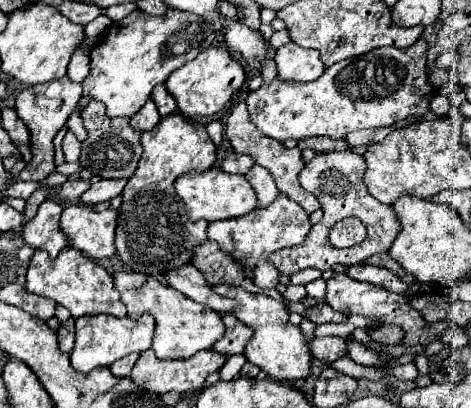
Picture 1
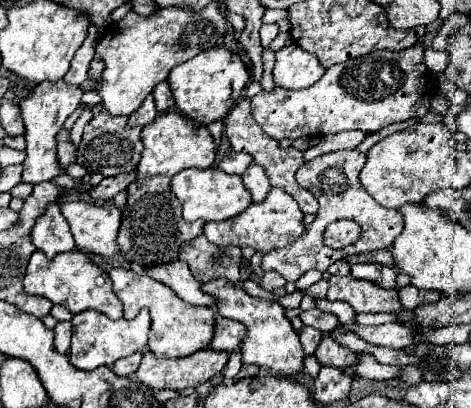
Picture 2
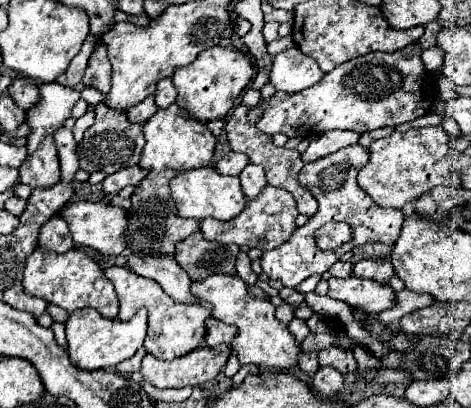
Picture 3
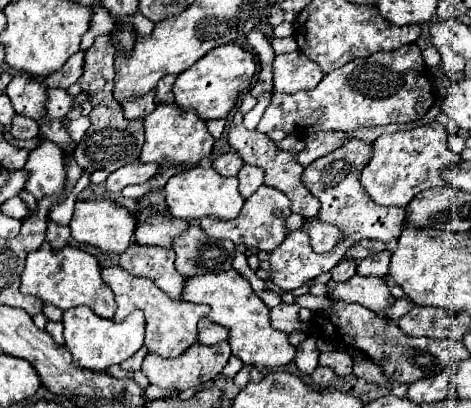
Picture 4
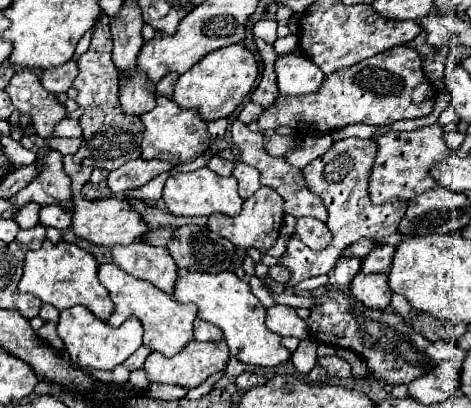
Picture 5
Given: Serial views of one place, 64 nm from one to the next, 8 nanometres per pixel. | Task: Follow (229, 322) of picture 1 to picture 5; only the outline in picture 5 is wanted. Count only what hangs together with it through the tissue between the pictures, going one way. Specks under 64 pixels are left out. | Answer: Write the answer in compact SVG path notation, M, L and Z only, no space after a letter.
M200 318L194 320L194 340L198 340L198 342L216 342L220 338L222 338L220 328L216 328L216 326L200 320Z

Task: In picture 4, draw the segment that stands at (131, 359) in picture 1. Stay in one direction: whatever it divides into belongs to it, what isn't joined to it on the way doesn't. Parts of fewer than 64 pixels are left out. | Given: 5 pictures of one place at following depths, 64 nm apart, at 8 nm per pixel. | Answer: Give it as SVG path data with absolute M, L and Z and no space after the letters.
M142 346L138 352L136 352L136 356L132 356L132 358L128 358L124 364L120 364L126 372L130 372L130 374L134 374L134 372L138 372L140 368L142 368L142 360L144 360L144 356L148 354L148 348L146 346Z

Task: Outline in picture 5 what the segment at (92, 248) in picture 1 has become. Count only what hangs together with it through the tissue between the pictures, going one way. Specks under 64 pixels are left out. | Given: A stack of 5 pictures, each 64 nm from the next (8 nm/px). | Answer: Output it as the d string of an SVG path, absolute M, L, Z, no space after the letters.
M66 155L63 157L63 167L65 172L71 178L71 189L73 193L73 200L76 202L76 210L74 210L74 216L72 216L72 230L76 232L76 236L92 242L92 244L100 244L100 246L114 246L114 244L132 244L134 240L140 240L146 236L148 232L148 224L144 222L142 214L136 212L128 200L120 200L120 198L106 198L106 200L82 200L81 189L89 181L93 168L90 167L79 167L77 165L69 166L69 157L73 155Z

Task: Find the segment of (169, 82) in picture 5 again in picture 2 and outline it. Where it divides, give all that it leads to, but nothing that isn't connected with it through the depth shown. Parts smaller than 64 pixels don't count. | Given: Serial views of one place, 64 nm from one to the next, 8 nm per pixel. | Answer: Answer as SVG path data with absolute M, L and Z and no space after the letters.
M160 82L154 88L154 100L156 100L158 112L166 112L166 110L170 110L174 106L174 98L172 98L172 90L170 90L168 82Z

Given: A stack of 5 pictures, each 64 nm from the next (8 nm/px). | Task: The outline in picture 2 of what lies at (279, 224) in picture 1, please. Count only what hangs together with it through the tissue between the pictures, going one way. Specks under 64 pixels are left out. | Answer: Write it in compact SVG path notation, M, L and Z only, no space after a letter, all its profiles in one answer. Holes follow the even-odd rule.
M270 188L268 196L264 202L252 202L244 214L232 218L232 220L224 220L224 222L206 222L204 224L204 236L208 240L212 240L212 244L218 246L250 246L252 250L258 250L262 254L274 250L274 248L282 248L292 244L294 240L298 240L298 236L304 232L304 224L302 224L302 212L296 204L296 200L286 194L280 188ZM264 272L260 286L266 288L266 290L274 290L274 288L284 288L284 284L286 284L286 280L280 274L276 274L276 272Z

